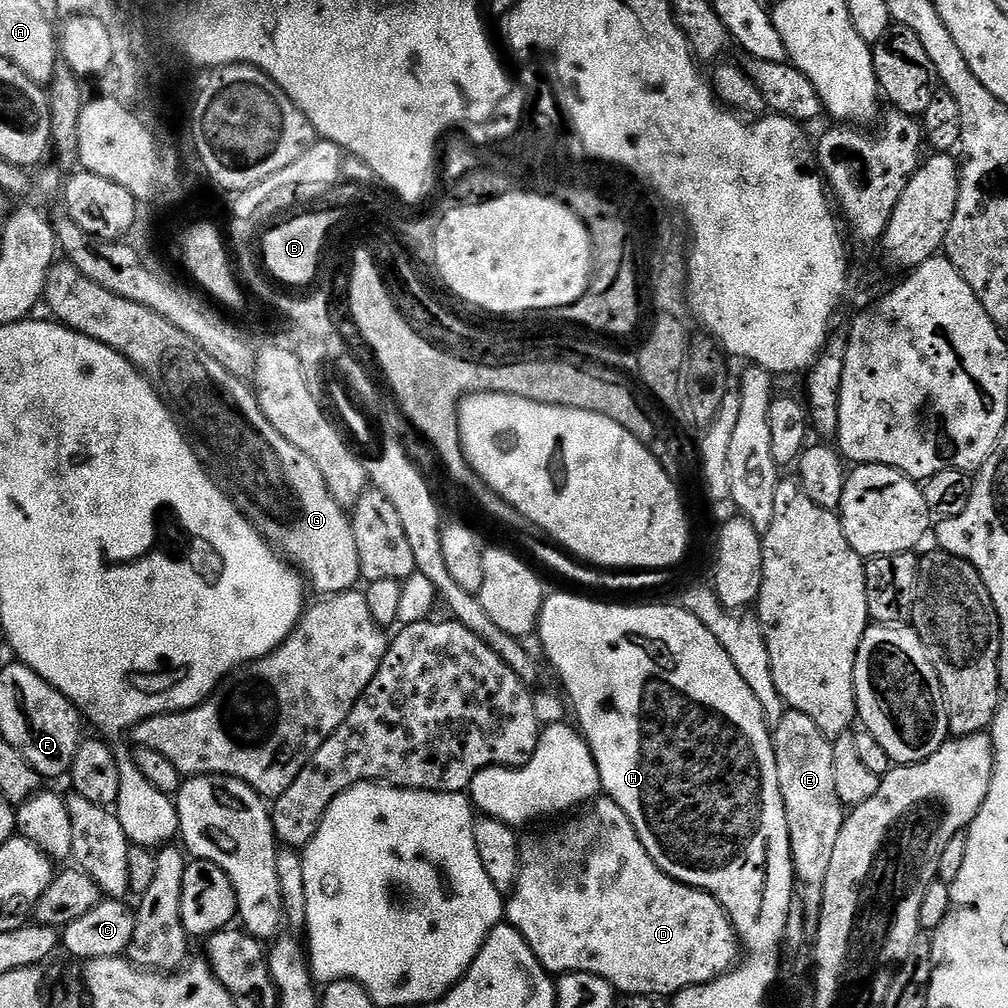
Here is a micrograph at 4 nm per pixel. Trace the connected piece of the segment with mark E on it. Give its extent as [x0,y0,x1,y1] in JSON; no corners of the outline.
[772,711,846,930]

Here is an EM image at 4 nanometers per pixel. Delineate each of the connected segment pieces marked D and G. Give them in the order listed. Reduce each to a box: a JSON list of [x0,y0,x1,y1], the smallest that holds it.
[[506,798,742,998],[43,259,361,597]]

